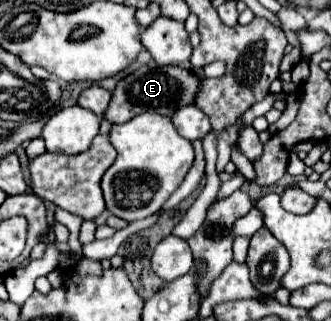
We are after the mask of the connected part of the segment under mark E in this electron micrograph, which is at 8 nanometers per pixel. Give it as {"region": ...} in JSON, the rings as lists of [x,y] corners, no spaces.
{"region":[[[146,65],[146,67],[140,67],[134,73],[130,73],[118,81],[118,85],[112,93],[110,107],[106,109],[104,117],[112,123],[126,123],[132,117],[146,113],[146,111],[154,111],[158,115],[172,117],[174,111],[178,111],[180,107],[194,103],[194,95],[198,95],[200,85],[202,85],[202,79],[196,73],[182,69],[178,65],[166,65],[166,67]]]}

